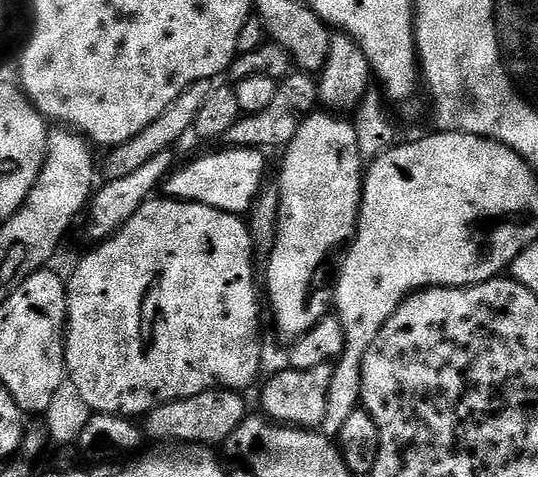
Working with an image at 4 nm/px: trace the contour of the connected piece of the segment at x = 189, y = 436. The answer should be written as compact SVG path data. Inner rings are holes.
M209 390L200 396L165 402L145 415L144 434L154 442L187 442L190 446L214 446L233 438L241 422L247 421L246 402L233 390Z

